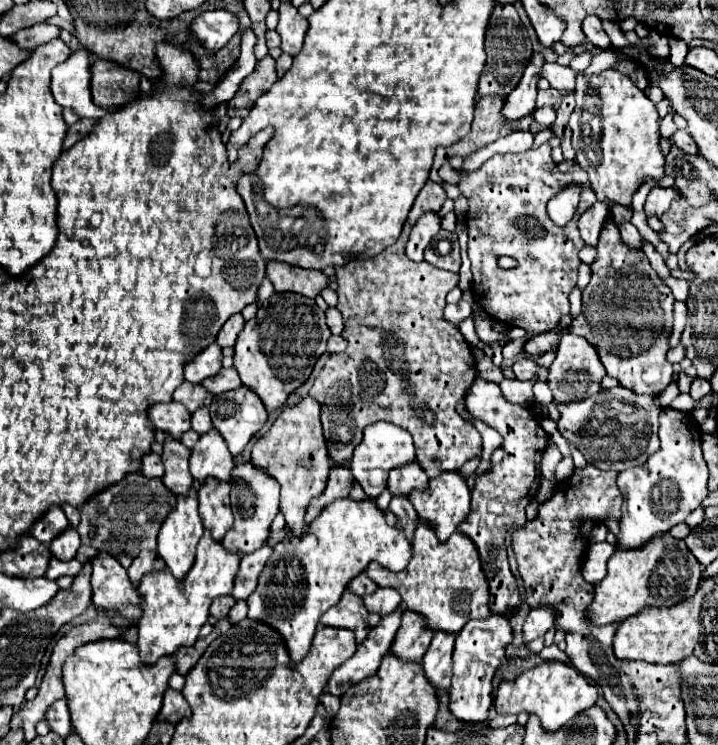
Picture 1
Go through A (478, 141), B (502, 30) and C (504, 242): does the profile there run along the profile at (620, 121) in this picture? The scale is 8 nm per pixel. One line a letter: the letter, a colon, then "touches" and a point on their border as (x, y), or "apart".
A: apart
B: apart
C: touches (587, 179)

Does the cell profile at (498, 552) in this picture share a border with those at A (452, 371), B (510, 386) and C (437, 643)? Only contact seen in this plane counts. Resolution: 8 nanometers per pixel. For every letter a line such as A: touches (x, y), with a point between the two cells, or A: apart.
A: touches (469, 387)
B: touches (510, 401)
C: apart

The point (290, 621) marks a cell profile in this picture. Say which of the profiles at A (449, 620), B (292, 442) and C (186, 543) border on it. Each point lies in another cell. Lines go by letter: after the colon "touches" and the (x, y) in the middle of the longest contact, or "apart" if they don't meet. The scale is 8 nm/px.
A: touches (389, 569)
B: touches (301, 535)
C: apart

